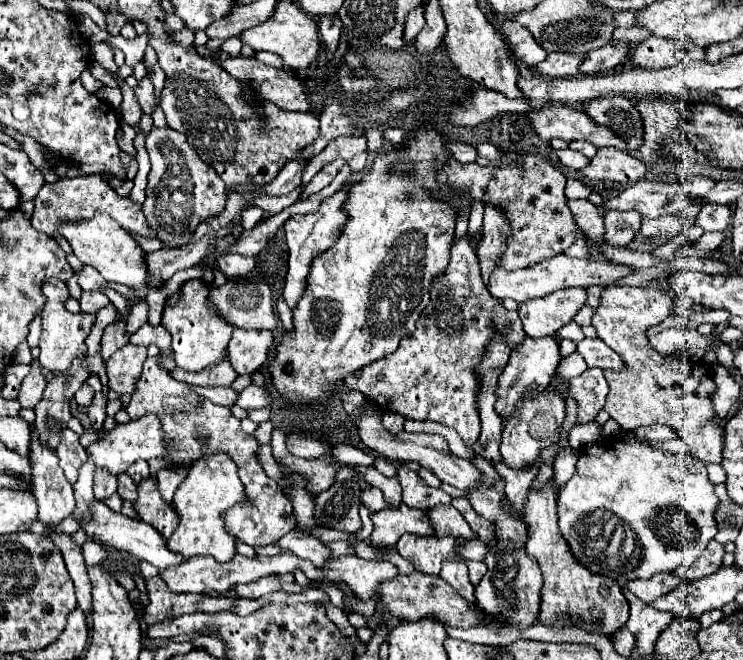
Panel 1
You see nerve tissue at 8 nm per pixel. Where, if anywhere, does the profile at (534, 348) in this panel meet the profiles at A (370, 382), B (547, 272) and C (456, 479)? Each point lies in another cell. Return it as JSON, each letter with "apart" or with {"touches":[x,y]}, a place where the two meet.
{"A":{"touches":[519,342]},"B":"apart","C":"apart"}

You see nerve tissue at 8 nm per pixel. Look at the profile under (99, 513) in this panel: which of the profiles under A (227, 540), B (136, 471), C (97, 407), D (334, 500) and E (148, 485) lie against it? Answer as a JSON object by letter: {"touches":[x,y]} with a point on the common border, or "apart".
{"A":{"touches":[174,551]},"B":"apart","C":"apart","D":"apart","E":{"touches":[153,526]}}

